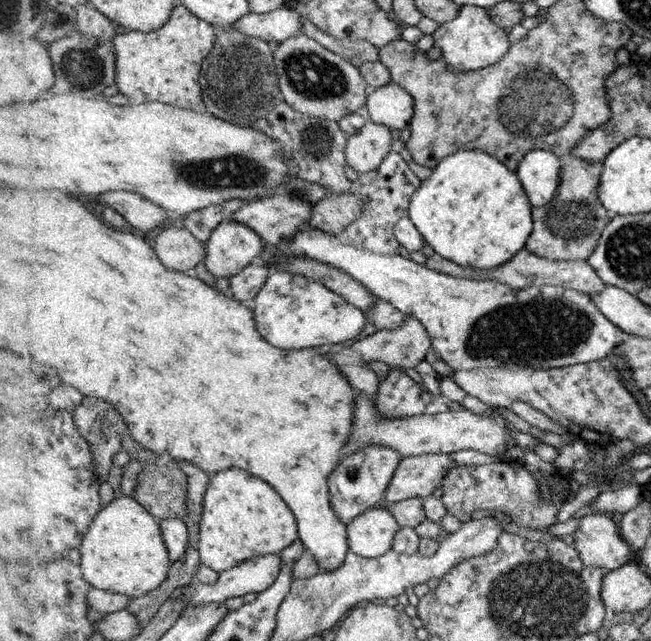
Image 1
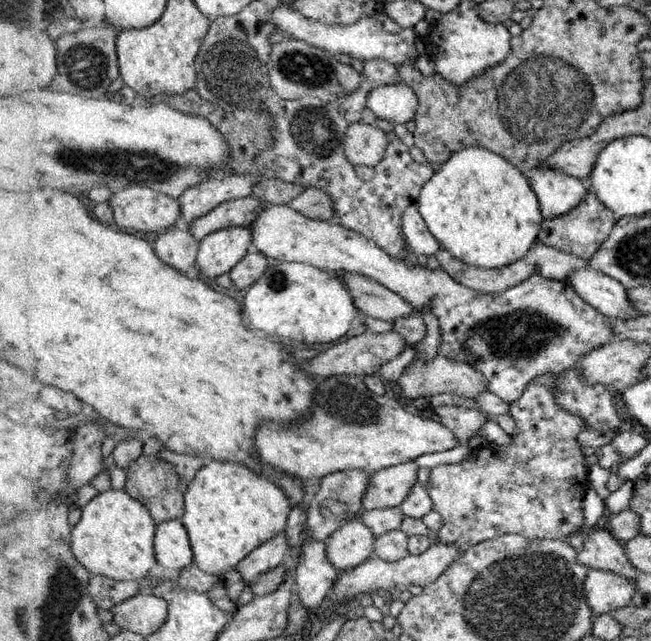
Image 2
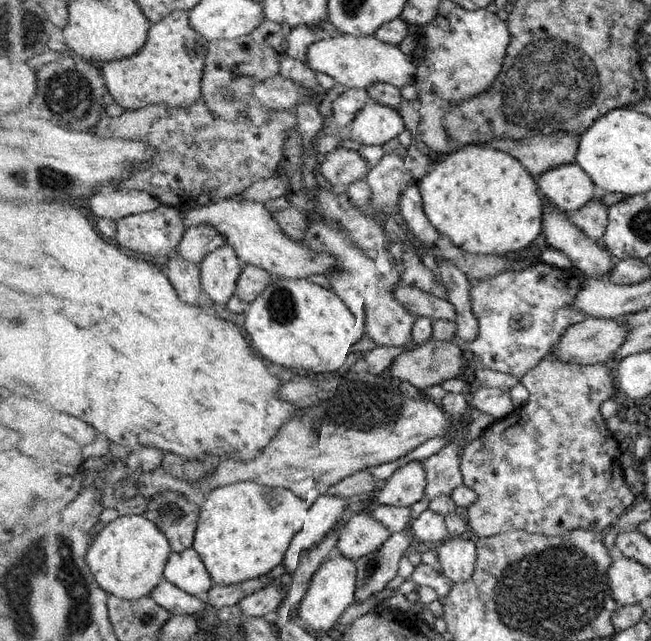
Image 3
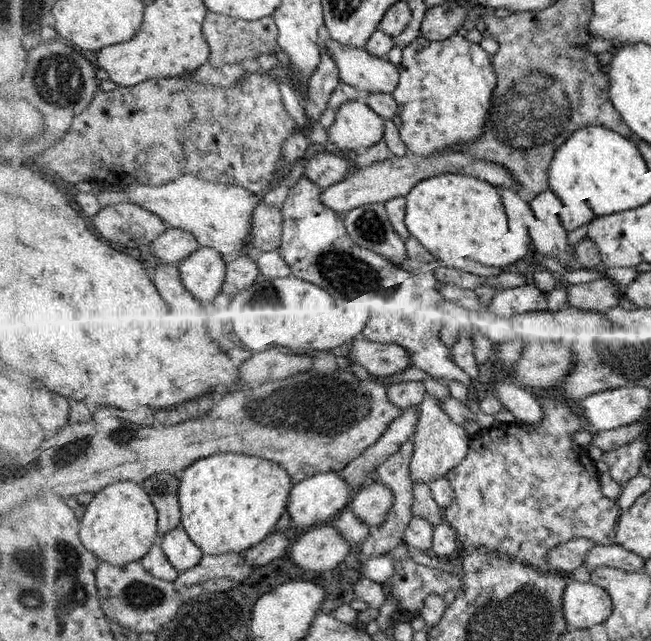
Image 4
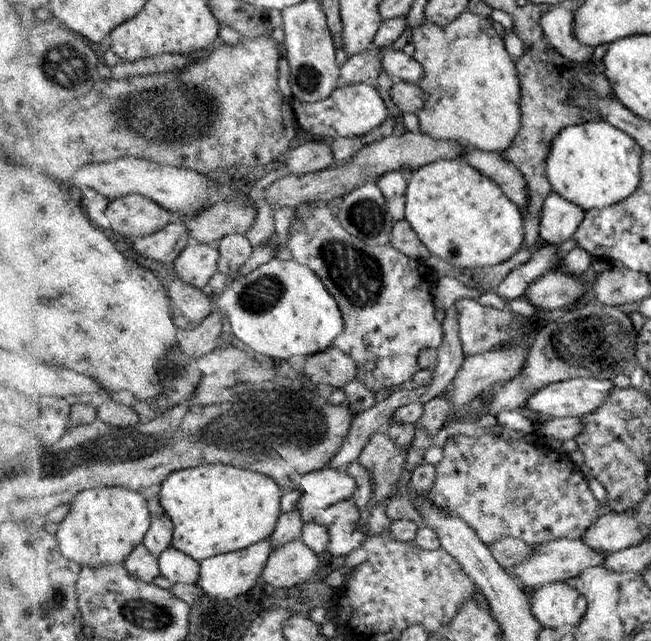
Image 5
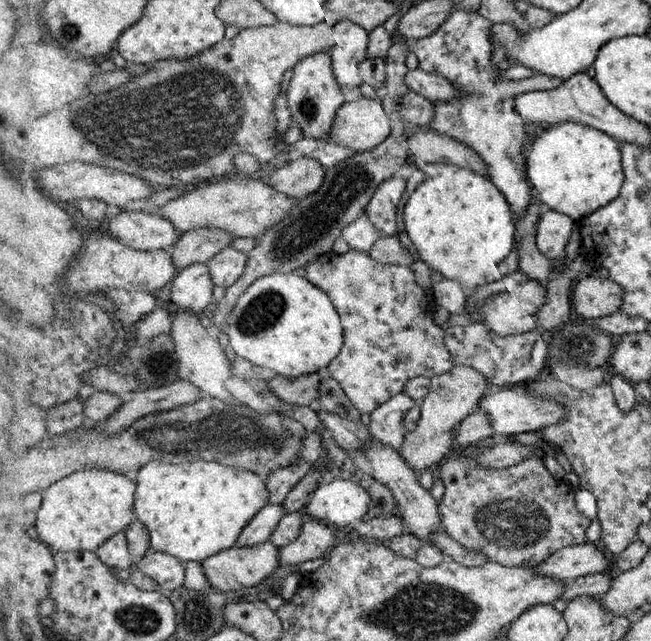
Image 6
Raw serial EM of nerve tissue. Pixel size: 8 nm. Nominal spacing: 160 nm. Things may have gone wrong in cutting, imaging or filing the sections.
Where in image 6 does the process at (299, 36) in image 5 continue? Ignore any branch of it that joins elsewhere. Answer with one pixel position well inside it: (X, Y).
(315, 96)

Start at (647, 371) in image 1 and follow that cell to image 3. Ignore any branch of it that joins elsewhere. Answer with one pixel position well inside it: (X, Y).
(595, 341)

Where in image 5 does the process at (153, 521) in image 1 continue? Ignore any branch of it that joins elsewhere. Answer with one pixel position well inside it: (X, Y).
(106, 524)

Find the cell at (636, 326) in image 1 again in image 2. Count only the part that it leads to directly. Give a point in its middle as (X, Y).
(610, 298)

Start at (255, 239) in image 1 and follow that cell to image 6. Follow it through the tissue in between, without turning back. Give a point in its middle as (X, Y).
(194, 291)

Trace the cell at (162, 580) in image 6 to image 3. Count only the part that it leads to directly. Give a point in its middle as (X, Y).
(187, 570)

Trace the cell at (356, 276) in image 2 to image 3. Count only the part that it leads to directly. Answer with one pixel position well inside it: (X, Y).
(422, 304)

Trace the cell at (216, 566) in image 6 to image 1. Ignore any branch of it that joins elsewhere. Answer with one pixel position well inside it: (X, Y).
(374, 532)

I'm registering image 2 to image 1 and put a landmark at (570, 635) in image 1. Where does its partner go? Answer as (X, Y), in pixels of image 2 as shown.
(571, 627)

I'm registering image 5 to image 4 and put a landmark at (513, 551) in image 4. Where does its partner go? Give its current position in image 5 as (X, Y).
(494, 546)

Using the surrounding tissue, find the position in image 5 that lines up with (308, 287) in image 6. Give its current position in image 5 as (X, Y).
(308, 273)

